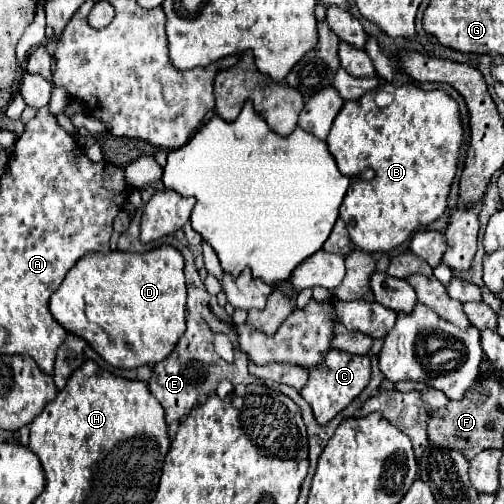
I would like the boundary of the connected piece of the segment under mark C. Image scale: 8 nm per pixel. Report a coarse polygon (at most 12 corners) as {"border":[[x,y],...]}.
{"border":[[329,350],[301,396],[319,424],[371,380],[369,356]]}

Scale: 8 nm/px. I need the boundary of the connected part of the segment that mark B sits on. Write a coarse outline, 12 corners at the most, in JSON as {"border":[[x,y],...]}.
{"border":[[349,100],[327,138],[351,242],[389,252],[447,210],[457,102]]}

